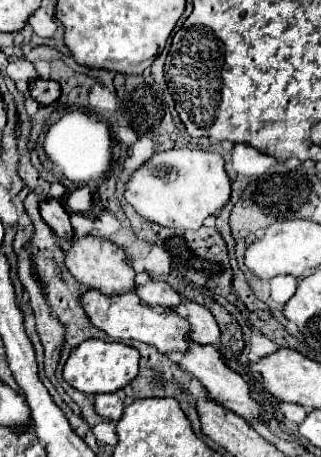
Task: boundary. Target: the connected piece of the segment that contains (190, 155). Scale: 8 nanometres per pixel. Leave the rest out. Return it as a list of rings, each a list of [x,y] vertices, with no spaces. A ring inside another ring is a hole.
[[[170,149],[156,153],[154,167],[142,165],[130,175],[124,197],[136,213],[150,223],[178,229],[200,229],[206,217],[214,215],[228,203],[230,179],[224,171],[224,159],[220,153]],[[168,169],[172,171],[166,173]]]

